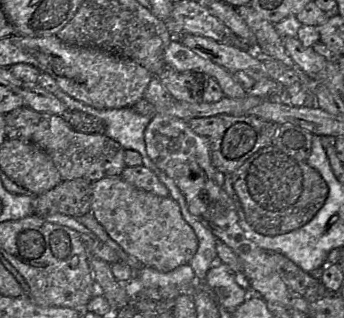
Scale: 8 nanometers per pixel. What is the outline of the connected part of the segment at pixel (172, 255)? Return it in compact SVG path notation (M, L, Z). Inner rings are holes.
M120 176L92 182L90 213L108 235L143 266L169 272L188 264L198 248L198 238L185 221L177 201L161 197L126 182Z

